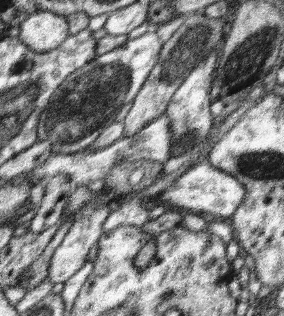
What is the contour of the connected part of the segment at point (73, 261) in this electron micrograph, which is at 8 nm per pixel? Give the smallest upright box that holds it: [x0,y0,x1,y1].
[49,199,119,284]

